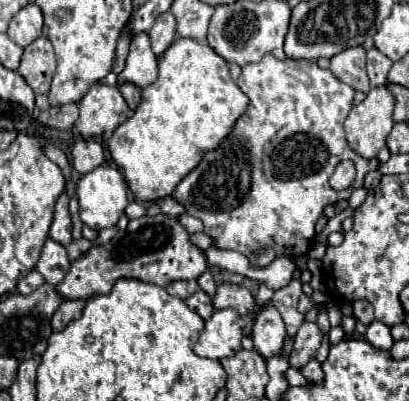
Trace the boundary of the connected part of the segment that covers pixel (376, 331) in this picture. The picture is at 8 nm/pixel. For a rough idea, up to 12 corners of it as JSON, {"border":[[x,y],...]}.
{"border":[[373,320],[367,326],[365,340],[375,348],[393,346],[389,326]]}

